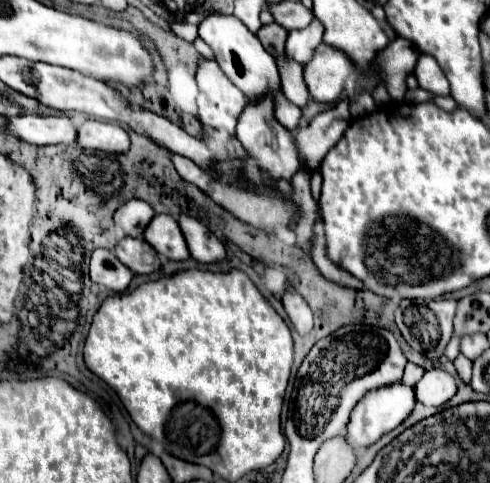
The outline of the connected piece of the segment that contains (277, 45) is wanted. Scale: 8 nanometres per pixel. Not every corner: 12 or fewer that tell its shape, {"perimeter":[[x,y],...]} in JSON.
{"perimeter":[[277,23],[259,29],[257,37],[271,55],[285,53],[287,29]]}

